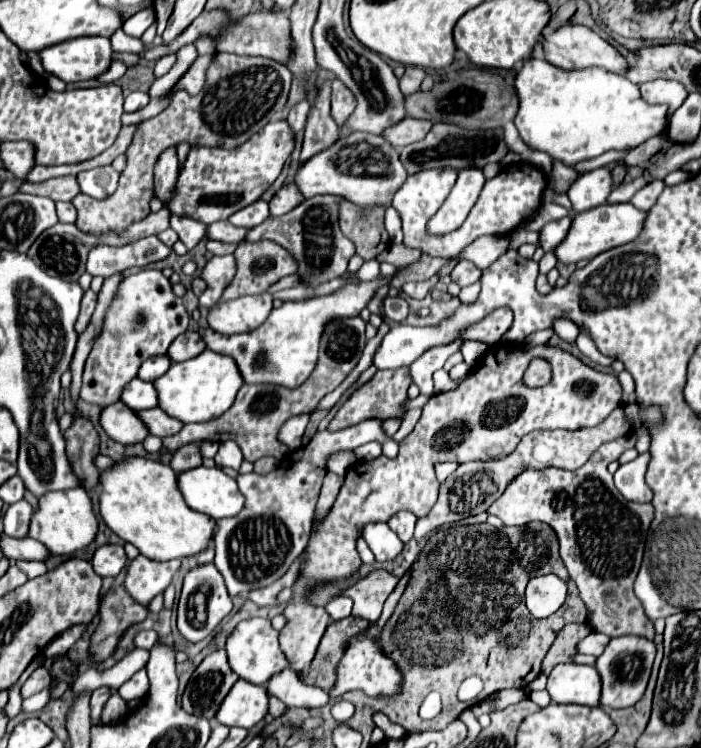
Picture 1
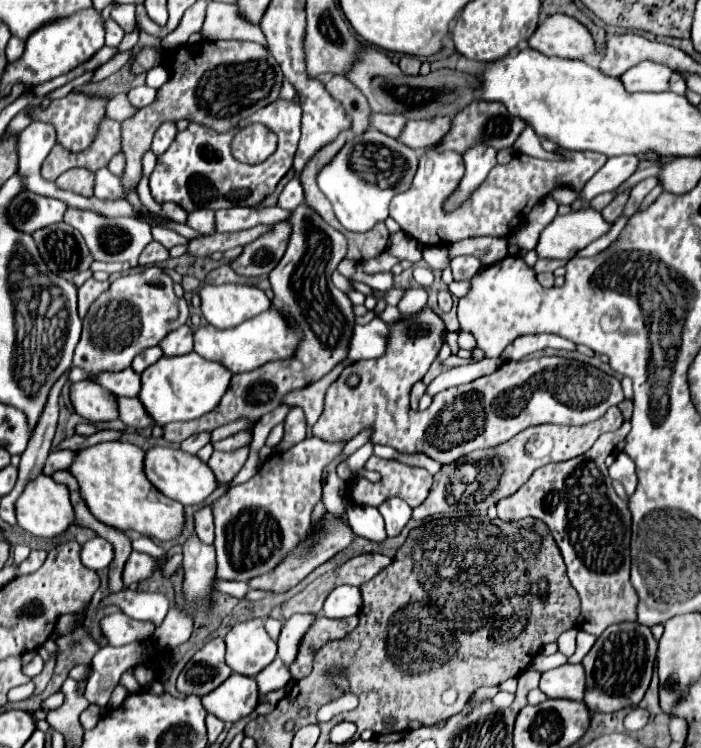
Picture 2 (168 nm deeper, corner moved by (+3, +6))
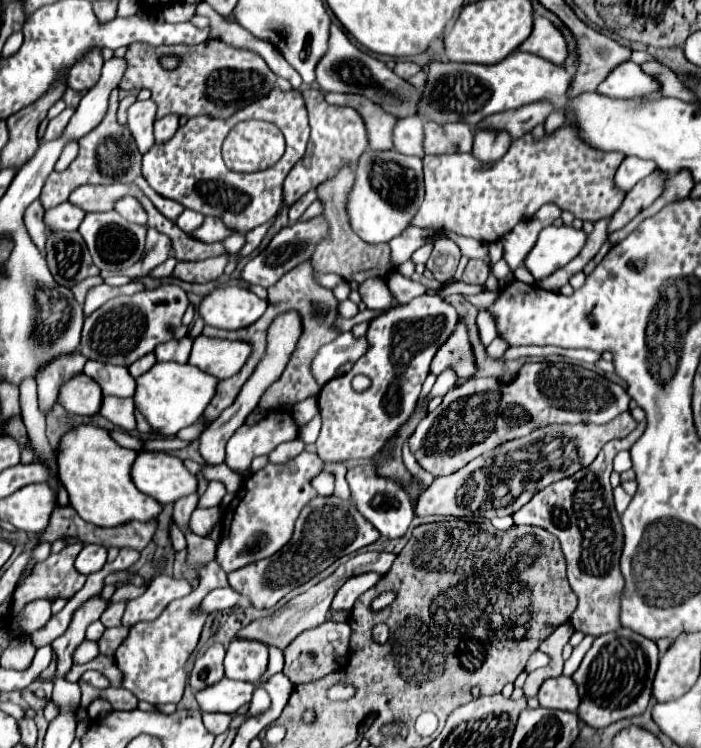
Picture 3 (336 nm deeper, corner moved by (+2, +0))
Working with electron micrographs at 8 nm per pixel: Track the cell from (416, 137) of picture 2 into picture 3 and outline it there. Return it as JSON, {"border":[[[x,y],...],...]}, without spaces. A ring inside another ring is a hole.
{"border":[[[425,122],[425,152],[427,154],[463,154],[473,148],[473,128],[465,122],[437,126]]]}

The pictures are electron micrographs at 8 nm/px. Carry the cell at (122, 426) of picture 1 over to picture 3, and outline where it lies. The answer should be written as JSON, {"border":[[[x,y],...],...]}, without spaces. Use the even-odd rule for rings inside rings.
{"border":[[[75,374],[73,378],[69,378],[69,382],[65,382],[59,390],[59,398],[57,402],[71,414],[79,414],[79,416],[93,416],[99,412],[101,408],[101,388],[97,386],[97,382],[93,382],[93,378],[81,374]]]}

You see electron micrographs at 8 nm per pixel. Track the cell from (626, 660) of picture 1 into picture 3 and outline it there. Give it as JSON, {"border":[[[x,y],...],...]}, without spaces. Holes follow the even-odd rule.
{"border":[[[619,628],[599,636],[585,654],[579,670],[573,674],[573,682],[581,696],[581,704],[577,708],[579,720],[593,728],[605,728],[611,722],[645,712],[657,672],[657,660],[657,644],[649,638],[637,636],[629,628]]]}

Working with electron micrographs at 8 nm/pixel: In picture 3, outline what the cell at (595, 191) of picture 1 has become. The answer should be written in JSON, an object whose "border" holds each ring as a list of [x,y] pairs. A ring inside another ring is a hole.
{"border":[[[627,156],[623,160],[623,164],[619,166],[617,174],[615,174],[615,184],[621,190],[629,192],[639,180],[647,178],[655,168],[657,168],[657,164],[651,162],[651,160],[641,160],[637,156]]]}

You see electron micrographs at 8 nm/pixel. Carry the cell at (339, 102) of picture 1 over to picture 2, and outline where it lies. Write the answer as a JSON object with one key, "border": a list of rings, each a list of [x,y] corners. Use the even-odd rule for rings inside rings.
{"border":[[[334,76],[326,84],[326,90],[344,106],[346,114],[352,118],[350,130],[356,136],[364,132],[368,128],[368,116],[370,116],[370,108],[368,108],[368,102],[364,100],[364,94],[344,76]]]}

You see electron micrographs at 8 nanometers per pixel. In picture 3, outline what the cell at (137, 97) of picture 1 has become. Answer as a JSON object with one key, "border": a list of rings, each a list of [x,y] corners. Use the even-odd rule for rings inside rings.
{"border":[[[137,100],[131,108],[129,108],[129,130],[141,150],[141,154],[145,154],[149,150],[149,146],[155,144],[153,138],[153,122],[155,122],[155,112],[157,112],[157,104],[153,100]]]}

